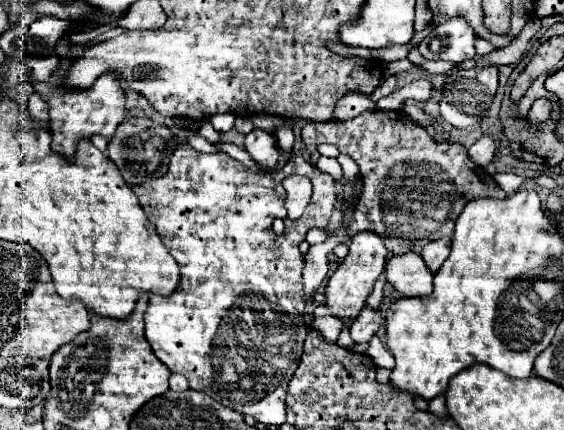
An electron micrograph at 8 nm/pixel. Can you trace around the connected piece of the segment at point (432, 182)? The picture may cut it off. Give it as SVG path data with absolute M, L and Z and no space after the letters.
M369 110L367 114L359 114L351 120L329 120L329 122L309 122L301 130L301 138L307 146L317 144L333 144L339 148L339 152L351 156L365 180L363 194L357 202L355 218L347 224L349 236L371 230L379 232L379 236L385 238L385 246L391 254L405 254L405 252L421 252L421 248L429 240L437 240L443 236L453 234L455 220L465 206L465 202L481 196L489 198L505 198L507 194L493 182L493 178L487 174L485 168L475 166L471 158L467 156L467 148L453 142L435 142L423 126L411 122L407 116L395 116L393 112L383 110Z

